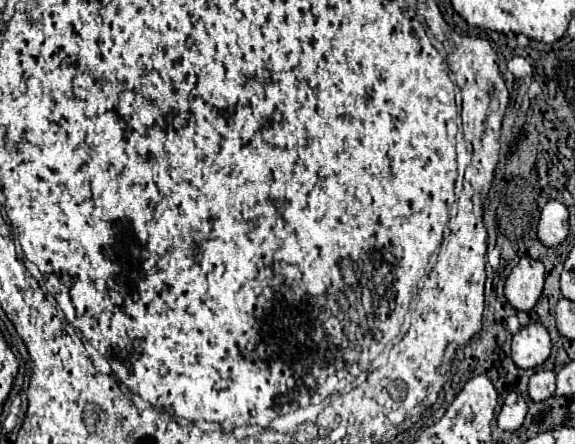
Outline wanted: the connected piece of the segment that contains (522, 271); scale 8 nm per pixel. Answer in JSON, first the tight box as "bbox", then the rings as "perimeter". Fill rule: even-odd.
{"bbox":[506,257,546,311],"perimeter":[[[522,257],[506,279],[506,299],[518,311],[530,311],[542,295],[546,269],[542,261]]]}

